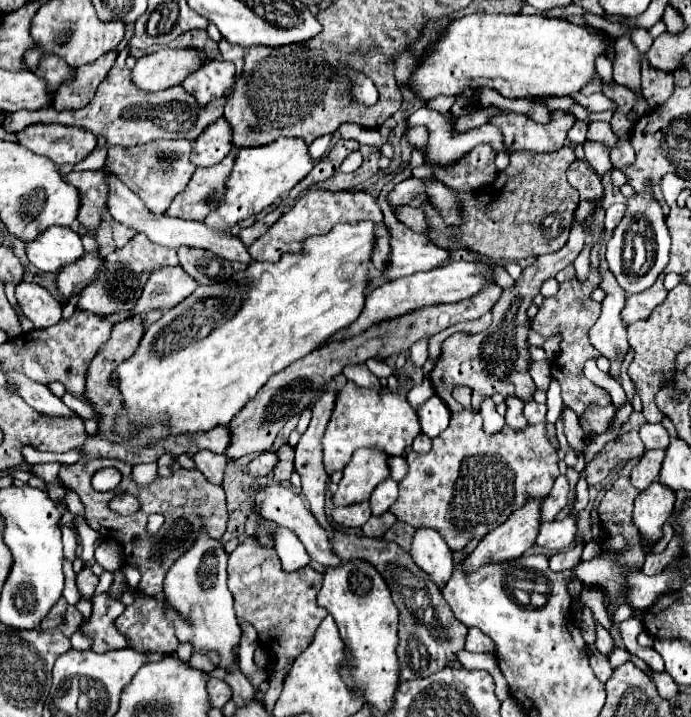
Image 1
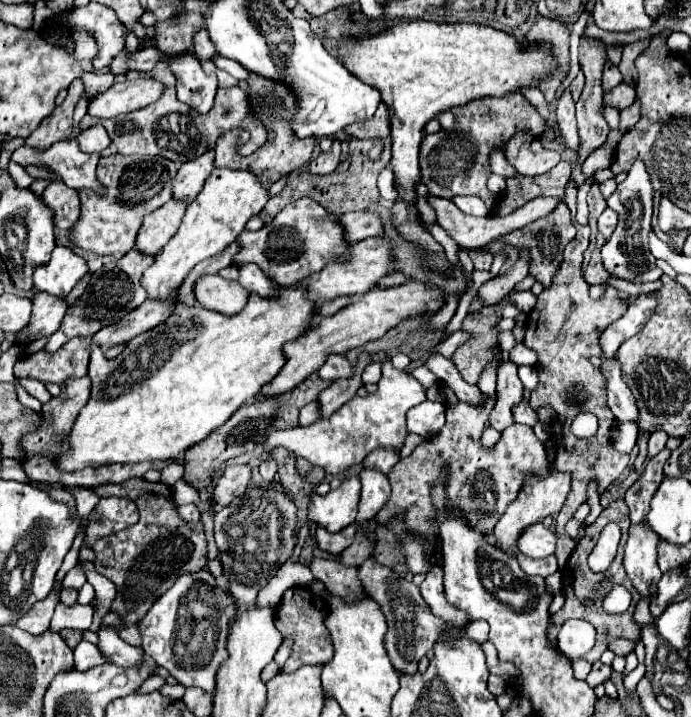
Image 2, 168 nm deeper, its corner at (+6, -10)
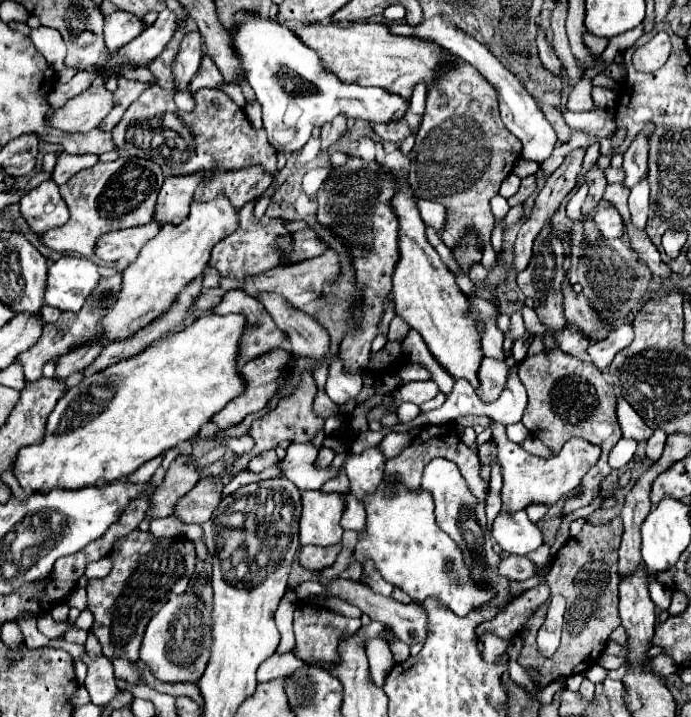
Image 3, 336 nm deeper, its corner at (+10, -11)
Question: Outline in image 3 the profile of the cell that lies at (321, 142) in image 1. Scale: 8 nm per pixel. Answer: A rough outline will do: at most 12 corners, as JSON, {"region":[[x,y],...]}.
{"region":[[250,201],[239,227],[209,257],[219,275],[243,279],[279,267],[291,249],[283,219],[263,227]]}

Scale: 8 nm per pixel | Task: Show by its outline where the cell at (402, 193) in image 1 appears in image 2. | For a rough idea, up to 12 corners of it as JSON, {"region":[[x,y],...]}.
{"region":[[347,212],[341,218],[351,244],[385,234],[377,212]]}

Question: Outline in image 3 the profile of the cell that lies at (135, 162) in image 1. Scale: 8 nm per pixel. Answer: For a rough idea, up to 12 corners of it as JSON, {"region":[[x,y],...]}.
{"region":[[97,161],[59,187],[69,221],[41,235],[93,257],[103,233],[153,221],[163,171]]}

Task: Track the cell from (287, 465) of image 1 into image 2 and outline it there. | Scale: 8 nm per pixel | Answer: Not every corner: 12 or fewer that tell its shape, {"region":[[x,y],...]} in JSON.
{"region":[[275,460],[261,462],[259,472],[267,484],[277,472]]}

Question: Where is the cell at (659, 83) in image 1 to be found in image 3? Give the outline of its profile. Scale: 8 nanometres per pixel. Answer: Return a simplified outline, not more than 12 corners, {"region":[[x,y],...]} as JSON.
{"region":[[585,33],[585,45],[595,56],[600,56],[609,40]]}

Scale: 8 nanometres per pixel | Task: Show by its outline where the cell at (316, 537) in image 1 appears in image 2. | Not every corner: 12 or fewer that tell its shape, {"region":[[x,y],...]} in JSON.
{"region":[[317,558],[309,570],[329,594],[363,598],[357,568]]}

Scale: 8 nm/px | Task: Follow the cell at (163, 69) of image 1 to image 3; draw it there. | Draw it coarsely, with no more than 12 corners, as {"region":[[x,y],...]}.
{"region":[[101,81],[49,117],[65,133],[87,133],[103,121],[111,93]]}

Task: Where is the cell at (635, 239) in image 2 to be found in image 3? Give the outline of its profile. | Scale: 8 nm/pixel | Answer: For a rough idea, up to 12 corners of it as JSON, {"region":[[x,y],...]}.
{"region":[[647,123],[623,155],[623,183],[633,187],[647,173]]}

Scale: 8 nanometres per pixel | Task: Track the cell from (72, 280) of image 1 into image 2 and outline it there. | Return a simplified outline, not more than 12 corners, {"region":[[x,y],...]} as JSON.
{"region":[[37,292],[33,316],[23,334],[51,336],[69,306],[65,298]]}

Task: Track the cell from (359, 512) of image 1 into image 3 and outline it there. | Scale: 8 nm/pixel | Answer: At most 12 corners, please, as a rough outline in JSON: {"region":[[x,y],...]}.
{"region":[[341,545],[303,547],[301,567],[321,571],[331,567]]}

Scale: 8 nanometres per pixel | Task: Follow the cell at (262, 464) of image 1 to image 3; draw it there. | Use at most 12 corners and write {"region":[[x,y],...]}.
{"region":[[201,479],[173,509],[183,523],[205,523],[221,501],[223,483]]}

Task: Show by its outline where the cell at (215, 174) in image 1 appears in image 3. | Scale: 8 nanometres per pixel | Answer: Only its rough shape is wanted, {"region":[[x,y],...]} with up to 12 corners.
{"region":[[159,223],[113,231],[97,239],[95,255],[107,263],[135,261],[157,235]]}

